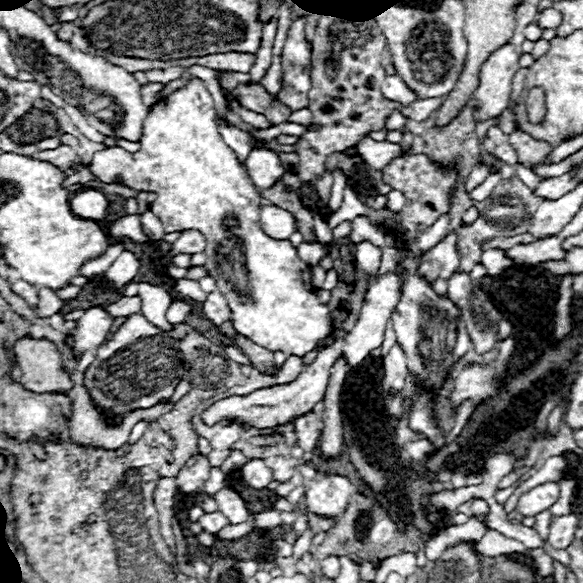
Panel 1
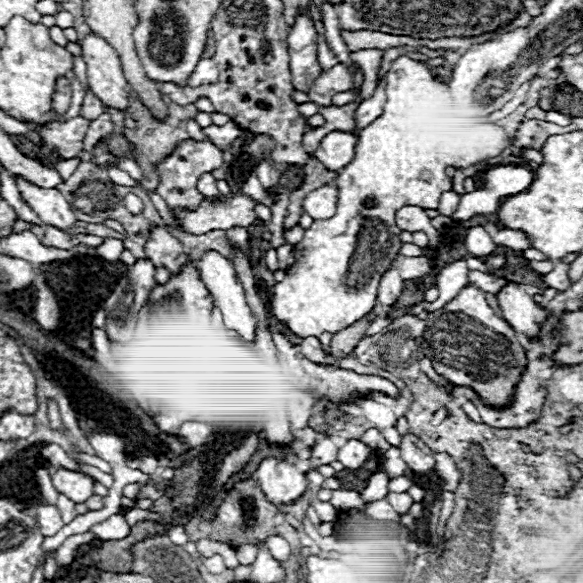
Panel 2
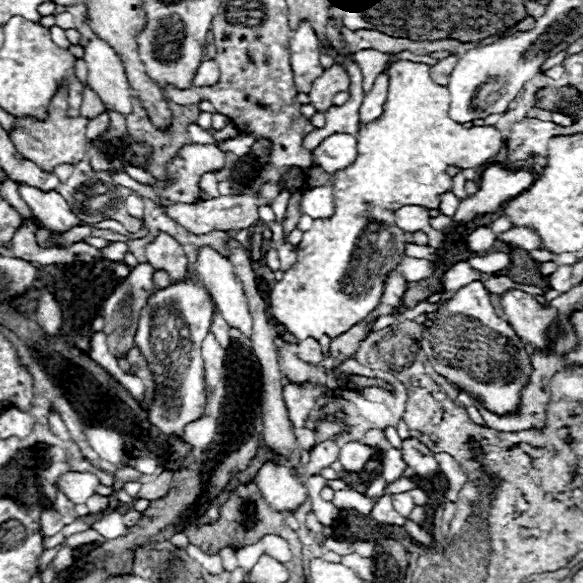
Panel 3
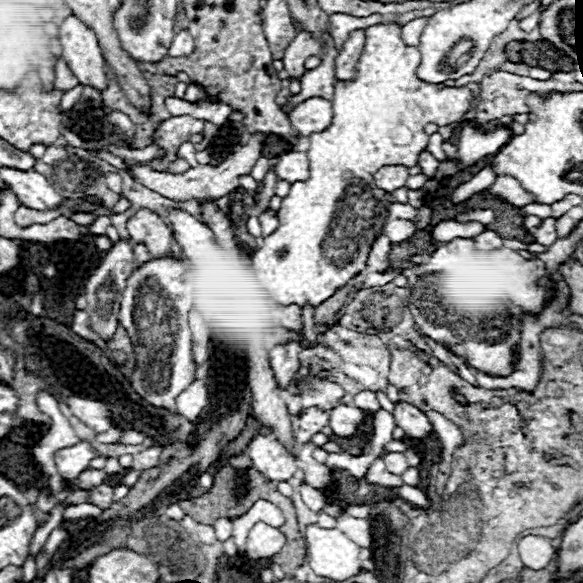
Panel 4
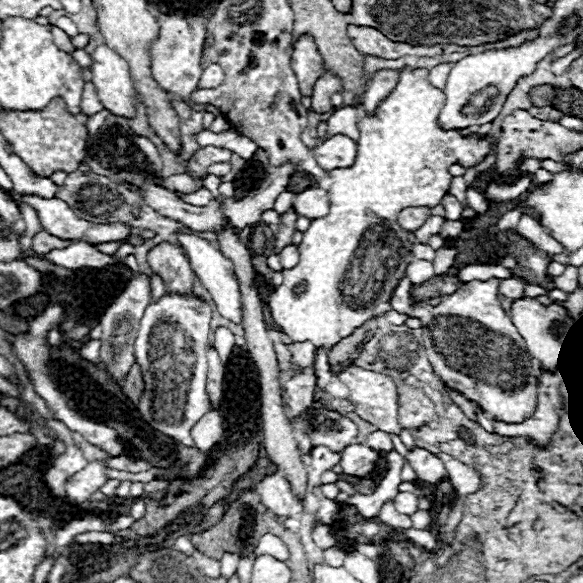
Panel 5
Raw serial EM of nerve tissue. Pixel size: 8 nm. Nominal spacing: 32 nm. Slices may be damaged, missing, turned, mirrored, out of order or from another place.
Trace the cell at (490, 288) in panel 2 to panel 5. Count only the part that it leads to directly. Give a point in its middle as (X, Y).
(514, 289)

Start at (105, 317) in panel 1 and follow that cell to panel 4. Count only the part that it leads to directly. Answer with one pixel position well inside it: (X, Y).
(527, 283)

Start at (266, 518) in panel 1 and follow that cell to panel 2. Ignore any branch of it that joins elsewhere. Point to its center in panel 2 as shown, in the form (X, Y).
(342, 499)

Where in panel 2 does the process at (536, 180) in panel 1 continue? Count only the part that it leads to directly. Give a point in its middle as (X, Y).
(66, 169)

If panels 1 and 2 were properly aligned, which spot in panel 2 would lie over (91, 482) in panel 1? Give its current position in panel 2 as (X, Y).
(517, 456)

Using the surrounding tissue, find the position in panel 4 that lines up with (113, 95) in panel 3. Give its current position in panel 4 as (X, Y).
(86, 69)

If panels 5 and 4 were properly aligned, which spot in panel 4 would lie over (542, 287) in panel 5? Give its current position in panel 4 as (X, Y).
(523, 241)

